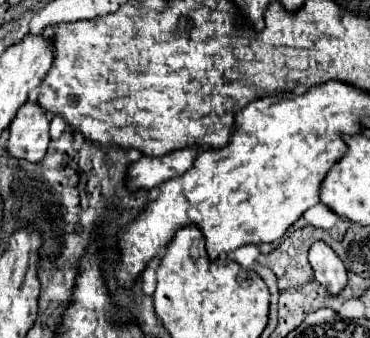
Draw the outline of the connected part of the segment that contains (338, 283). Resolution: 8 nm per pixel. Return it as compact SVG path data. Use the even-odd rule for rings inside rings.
M316 241L310 247L308 261L314 269L314 279L324 285L332 295L338 295L348 283L348 271L342 259L324 241Z

